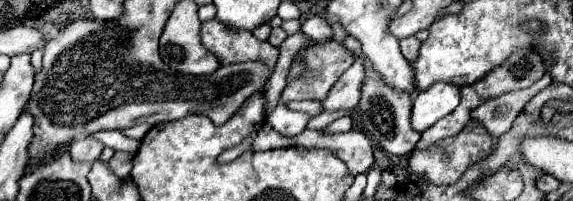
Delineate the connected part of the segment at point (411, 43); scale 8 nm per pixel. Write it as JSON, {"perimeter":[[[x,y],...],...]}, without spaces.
{"perimeter":[[[416,37],[402,39],[402,41],[400,41],[400,49],[402,49],[402,55],[404,55],[408,61],[416,61],[418,49],[420,49],[420,41],[418,41]]]}

